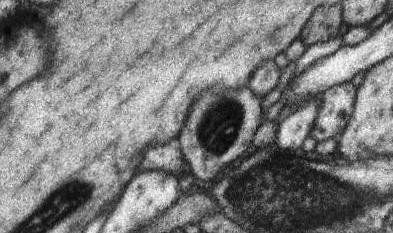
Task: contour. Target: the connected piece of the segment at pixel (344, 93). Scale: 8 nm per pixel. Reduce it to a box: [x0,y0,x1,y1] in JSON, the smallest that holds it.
[310,82,358,142]

